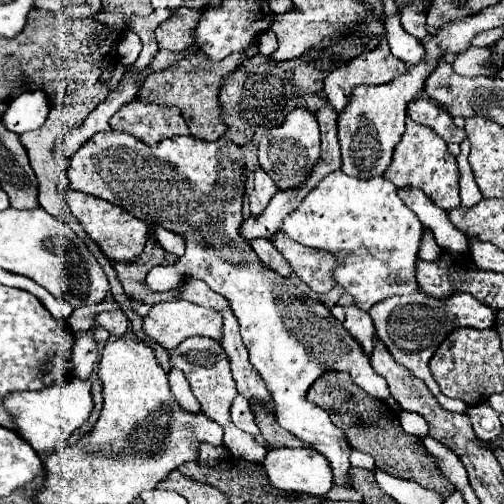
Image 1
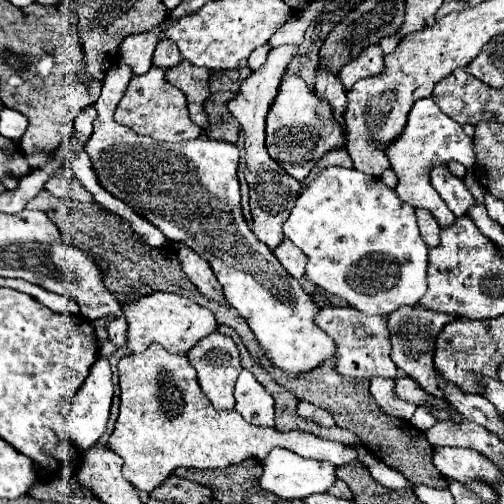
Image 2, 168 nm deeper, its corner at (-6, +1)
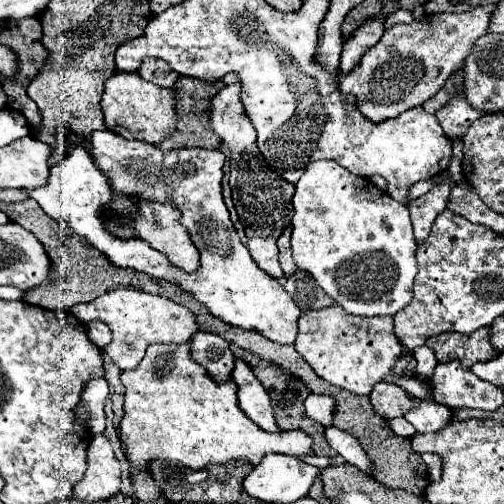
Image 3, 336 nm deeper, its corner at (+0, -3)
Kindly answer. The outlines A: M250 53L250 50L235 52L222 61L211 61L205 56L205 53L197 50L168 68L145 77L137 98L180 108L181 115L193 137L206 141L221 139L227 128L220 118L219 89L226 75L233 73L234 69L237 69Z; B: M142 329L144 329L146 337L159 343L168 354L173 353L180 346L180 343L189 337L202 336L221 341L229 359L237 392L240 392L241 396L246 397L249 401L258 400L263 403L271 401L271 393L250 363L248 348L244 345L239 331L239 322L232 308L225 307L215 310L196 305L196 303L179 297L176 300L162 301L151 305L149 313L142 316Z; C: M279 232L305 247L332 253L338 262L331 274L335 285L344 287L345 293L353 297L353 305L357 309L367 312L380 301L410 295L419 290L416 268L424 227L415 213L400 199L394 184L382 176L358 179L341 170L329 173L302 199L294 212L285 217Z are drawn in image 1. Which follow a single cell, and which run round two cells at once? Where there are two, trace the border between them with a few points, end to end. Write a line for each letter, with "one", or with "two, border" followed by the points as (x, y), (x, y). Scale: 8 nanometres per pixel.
A: one
B: two, border (217, 310), (222, 320), (221, 340)
C: one

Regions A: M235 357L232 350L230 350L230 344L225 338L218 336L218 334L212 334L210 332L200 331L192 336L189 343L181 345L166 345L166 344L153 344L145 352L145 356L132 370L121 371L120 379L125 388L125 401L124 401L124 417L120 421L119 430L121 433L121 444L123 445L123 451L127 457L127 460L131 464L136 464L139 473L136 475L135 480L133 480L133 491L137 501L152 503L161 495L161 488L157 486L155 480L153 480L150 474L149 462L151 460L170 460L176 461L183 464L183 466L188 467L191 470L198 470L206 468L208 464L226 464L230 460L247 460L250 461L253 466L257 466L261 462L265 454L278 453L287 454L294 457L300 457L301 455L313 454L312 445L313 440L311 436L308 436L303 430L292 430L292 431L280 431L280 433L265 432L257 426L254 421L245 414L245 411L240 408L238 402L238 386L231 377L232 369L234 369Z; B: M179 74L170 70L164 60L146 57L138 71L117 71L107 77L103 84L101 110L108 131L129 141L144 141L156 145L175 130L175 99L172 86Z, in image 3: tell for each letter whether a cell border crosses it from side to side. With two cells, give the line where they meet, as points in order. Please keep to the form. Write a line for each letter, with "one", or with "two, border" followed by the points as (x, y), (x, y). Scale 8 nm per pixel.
A: two, border (189, 342), (191, 357), (212, 378), (224, 380), (230, 377)
B: two, border (137, 71), (143, 79), (171, 89)

